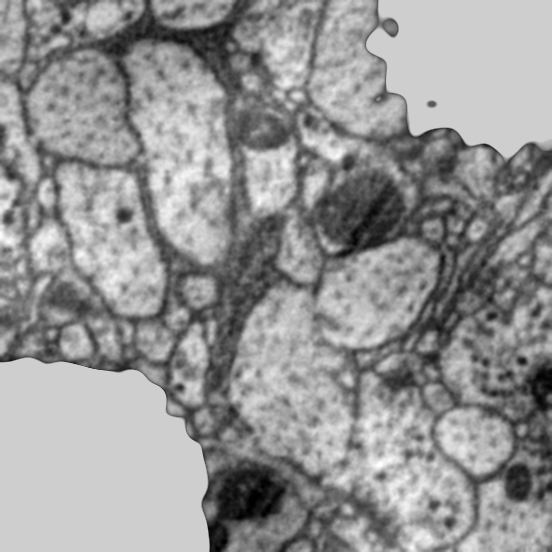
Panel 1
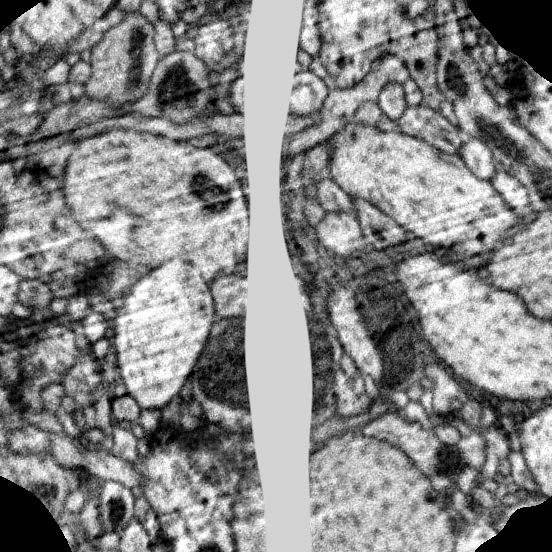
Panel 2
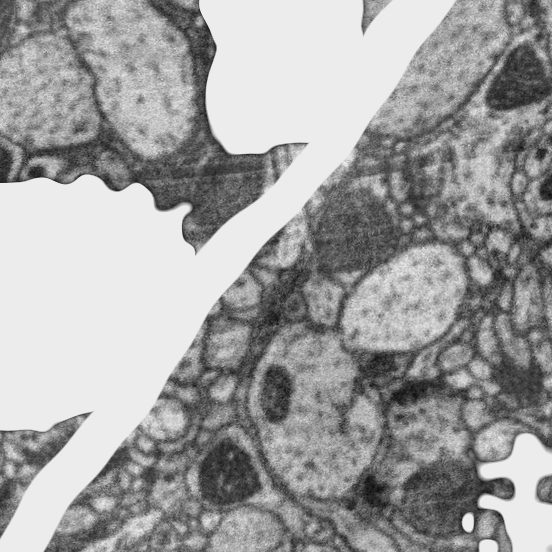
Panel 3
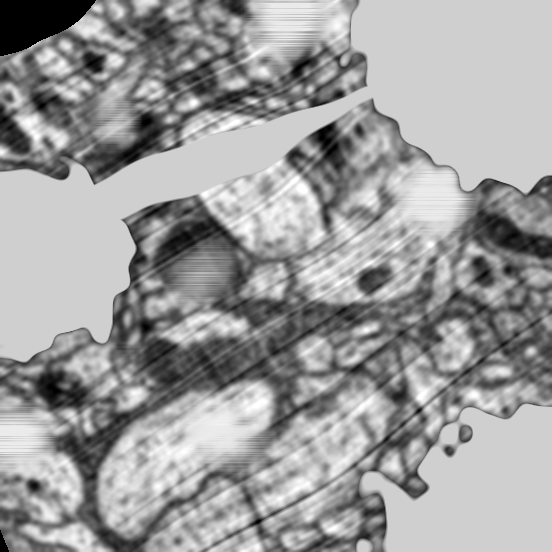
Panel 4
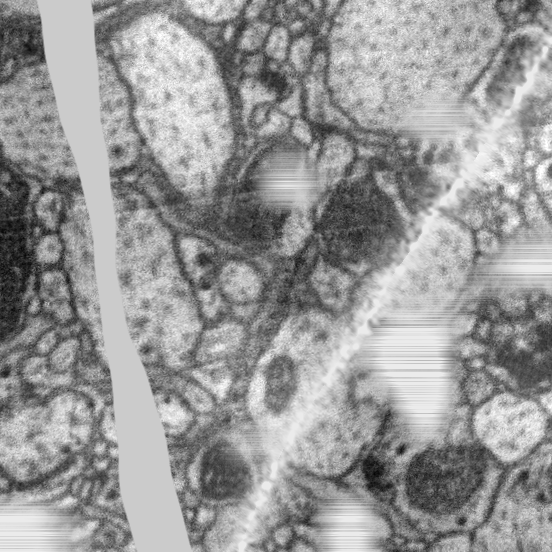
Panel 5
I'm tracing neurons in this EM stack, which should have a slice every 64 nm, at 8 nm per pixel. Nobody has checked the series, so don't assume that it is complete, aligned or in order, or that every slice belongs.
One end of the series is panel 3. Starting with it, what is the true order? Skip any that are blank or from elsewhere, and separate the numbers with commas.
3, 5, 2, 4, 1

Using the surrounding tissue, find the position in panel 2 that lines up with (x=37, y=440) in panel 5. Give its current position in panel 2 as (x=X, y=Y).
(x=353, y=24)

